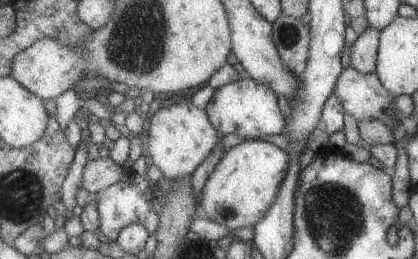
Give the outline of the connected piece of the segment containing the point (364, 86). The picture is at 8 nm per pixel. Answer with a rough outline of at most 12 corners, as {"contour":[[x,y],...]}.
{"contour":[[344,69],[334,88],[348,115],[388,125],[394,95],[378,74]]}

